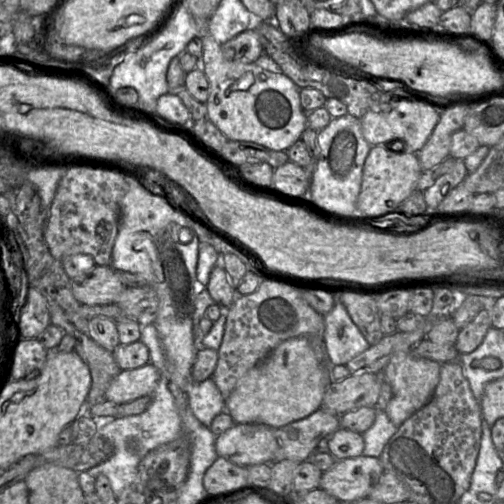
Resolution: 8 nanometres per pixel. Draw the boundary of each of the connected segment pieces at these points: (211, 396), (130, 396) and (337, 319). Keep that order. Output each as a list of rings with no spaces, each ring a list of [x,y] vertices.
[[[190,376],[187,393],[189,408],[195,418],[209,428],[214,417],[226,410],[226,400],[211,378],[196,382]]]
[[[150,362],[139,368],[121,370],[108,386],[105,399],[121,405],[143,396],[152,396],[159,378],[159,370]]]
[[[337,298],[333,309],[324,315],[324,323],[325,349],[333,365],[346,365],[370,347],[344,305]]]

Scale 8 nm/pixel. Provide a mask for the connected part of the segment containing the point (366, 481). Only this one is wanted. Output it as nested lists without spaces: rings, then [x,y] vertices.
[[[360,455],[337,461],[323,472],[319,488],[339,502],[353,502],[367,498],[372,487],[384,473],[379,458]]]

